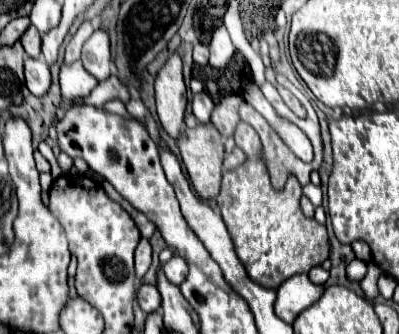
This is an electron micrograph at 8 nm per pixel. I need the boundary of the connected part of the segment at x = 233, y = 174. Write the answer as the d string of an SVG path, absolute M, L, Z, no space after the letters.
M239 122L235 130L237 146L247 154L247 162L235 170L223 174L221 194L217 204L227 230L233 232L233 244L241 264L245 266L249 278L265 288L279 288L287 278L309 272L329 258L329 240L325 226L303 216L299 208L301 184L295 176L289 176L281 192L271 188L267 168L261 160L261 142L253 126Z

